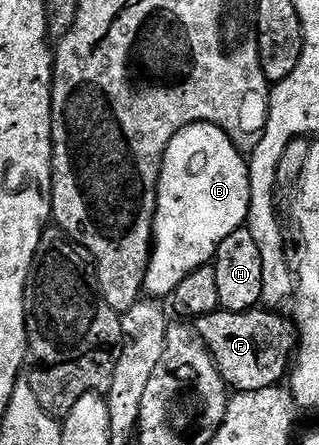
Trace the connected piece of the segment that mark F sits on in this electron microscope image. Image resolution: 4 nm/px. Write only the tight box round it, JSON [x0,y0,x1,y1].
[199,307,299,391]

